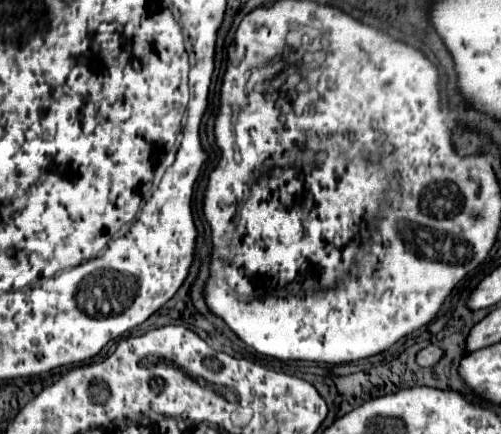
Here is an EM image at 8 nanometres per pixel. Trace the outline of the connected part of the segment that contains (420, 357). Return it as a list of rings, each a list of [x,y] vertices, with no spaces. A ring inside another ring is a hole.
[[[429,345],[429,347],[425,347],[425,349],[421,349],[421,351],[417,353],[417,365],[421,365],[421,367],[431,367],[431,365],[435,365],[435,363],[441,359],[441,355],[443,355],[443,351],[441,351],[439,347]]]

